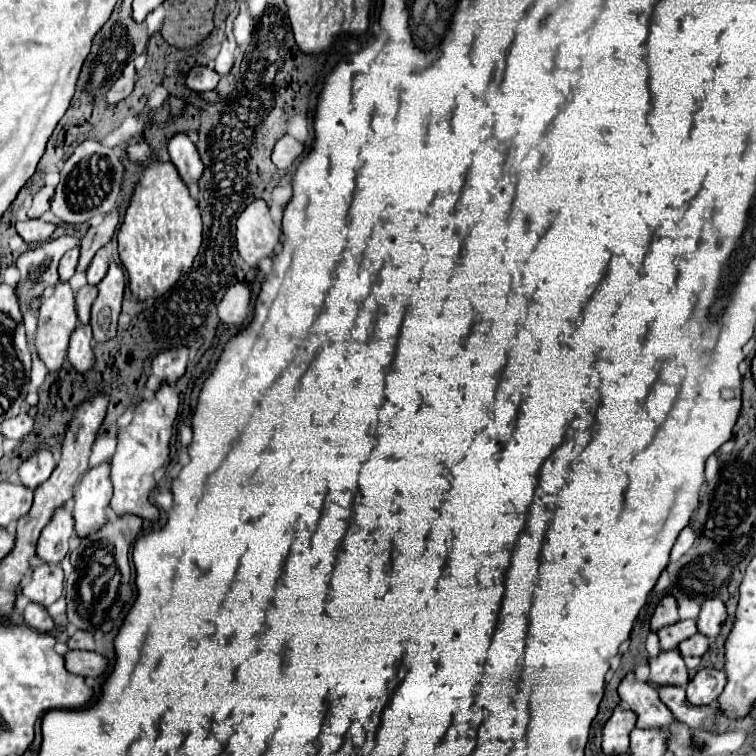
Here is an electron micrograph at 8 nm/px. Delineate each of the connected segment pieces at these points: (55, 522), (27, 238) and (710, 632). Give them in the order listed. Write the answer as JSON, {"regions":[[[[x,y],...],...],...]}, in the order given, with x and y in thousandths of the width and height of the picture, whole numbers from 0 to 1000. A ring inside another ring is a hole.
{"regions":[[[[83,671],[73,676],[65,694],[54,702],[49,716],[49,737],[65,747],[75,747],[91,731],[91,713],[97,708],[97,681]]],[[[36,290],[36,292],[25,292],[22,295],[22,308],[38,324],[62,319],[70,306],[73,306],[73,298],[70,295],[60,295],[54,290]]],[[[935,792],[927,800],[927,811],[922,819],[922,832],[938,845],[946,845],[962,819],[962,806],[954,792]]]]}

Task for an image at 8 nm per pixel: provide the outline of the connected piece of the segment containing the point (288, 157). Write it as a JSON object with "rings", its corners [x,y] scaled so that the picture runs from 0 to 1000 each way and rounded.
{"rings":[[[374,179],[374,181],[369,184],[369,189],[364,192],[358,210],[361,210],[361,216],[364,216],[369,224],[380,224],[380,221],[385,221],[385,216],[388,216],[393,208],[401,205],[401,197],[403,197],[403,194],[401,194],[398,187],[393,187],[393,184],[385,181],[385,179]]]}

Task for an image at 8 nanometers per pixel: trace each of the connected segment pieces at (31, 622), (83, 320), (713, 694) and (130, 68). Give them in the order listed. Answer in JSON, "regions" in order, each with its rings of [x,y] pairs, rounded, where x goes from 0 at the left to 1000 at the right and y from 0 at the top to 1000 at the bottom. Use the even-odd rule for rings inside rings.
{"regions":[[[[38,798],[38,800],[33,803],[30,819],[33,819],[33,827],[36,827],[36,829],[41,829],[41,832],[46,832],[46,835],[52,835],[52,837],[65,837],[65,835],[73,829],[73,824],[70,824],[70,819],[65,816],[62,806],[57,806],[54,800]]],[[[112,377],[102,385],[102,419],[104,419],[104,427],[107,430],[115,430],[118,427],[118,417],[120,417],[120,403],[128,393],[128,380],[120,380],[120,377]]],[[[940,882],[922,888],[922,893],[909,906],[909,927],[914,933],[943,930],[954,919],[959,901],[962,901],[962,893],[956,888],[948,888]]],[[[171,83],[171,86],[163,91],[160,102],[152,107],[152,112],[144,118],[144,123],[142,123],[142,136],[155,136],[155,134],[165,131],[165,128],[176,120],[179,104],[181,104],[179,83]]]]}

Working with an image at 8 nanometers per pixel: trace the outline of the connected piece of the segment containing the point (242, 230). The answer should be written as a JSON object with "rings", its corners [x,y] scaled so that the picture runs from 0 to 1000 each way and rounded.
{"rings":[[[335,266],[313,290],[313,329],[321,345],[340,353],[343,343],[361,340],[372,303],[361,295],[353,269]]]}

